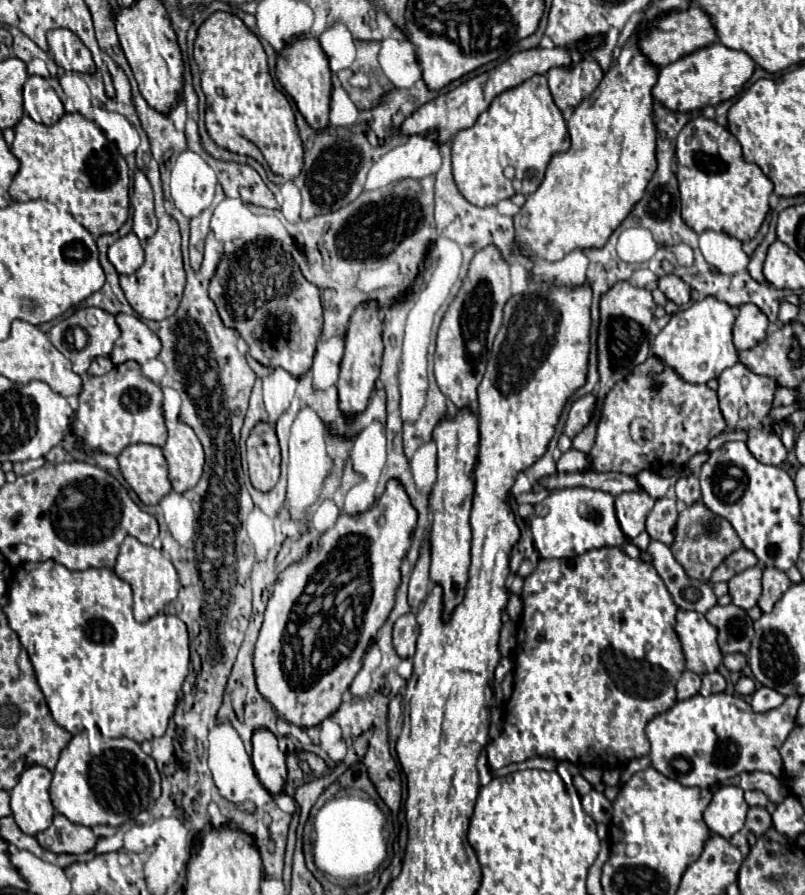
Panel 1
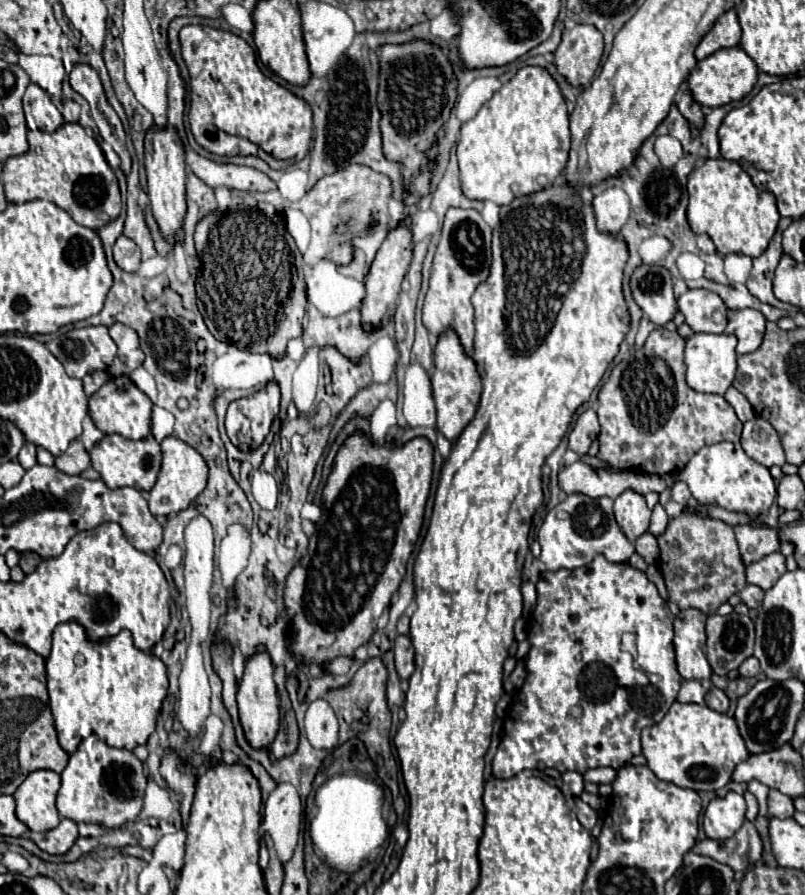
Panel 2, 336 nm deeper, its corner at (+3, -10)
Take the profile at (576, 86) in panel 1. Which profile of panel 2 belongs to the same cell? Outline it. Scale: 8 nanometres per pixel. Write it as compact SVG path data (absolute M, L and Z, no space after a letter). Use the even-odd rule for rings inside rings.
M575 25L563 31L563 39L553 53L553 63L571 87L585 87L591 83L601 55L603 35L593 25Z

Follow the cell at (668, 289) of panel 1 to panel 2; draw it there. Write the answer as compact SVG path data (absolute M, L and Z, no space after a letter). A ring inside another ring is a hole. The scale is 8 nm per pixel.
M689 289L677 297L677 307L693 331L725 331L727 307L717 293L705 289Z

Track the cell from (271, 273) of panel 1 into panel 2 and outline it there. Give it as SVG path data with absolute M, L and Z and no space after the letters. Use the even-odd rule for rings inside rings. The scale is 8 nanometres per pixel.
M233 205L225 213L211 213L197 225L197 237L205 237L205 245L199 243L201 271L197 275L197 297L203 303L203 319L211 335L219 341L231 341L235 347L267 353L273 359L283 359L287 341L299 337L303 331L303 317L307 307L303 259L285 229L285 215L275 213L267 217L261 209Z

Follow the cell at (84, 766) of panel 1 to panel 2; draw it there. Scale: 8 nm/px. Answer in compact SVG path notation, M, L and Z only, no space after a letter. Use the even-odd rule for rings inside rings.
M91 735L81 741L61 773L57 811L61 817L73 819L75 823L95 823L113 829L139 817L145 787L147 775L143 771L143 763L131 751L109 747L105 741Z

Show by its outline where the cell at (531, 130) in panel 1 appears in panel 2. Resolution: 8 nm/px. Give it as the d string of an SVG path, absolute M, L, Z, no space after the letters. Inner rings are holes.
M523 67L469 121L461 125L457 159L467 199L509 205L513 197L551 187L569 159L571 133L565 99L541 67Z

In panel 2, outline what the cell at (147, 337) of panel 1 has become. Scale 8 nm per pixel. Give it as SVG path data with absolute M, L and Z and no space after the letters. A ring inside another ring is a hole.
M113 323L109 327L109 335L111 335L111 339L115 341L115 345L119 349L117 355L119 355L121 363L125 365L125 373L131 373L133 369L143 365L145 353L139 347L139 337L131 327L121 325L121 323Z

